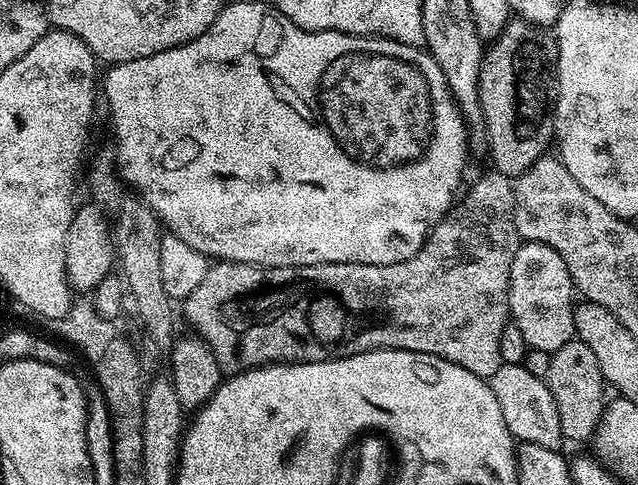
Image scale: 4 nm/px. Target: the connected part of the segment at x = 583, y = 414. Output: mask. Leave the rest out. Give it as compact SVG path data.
M575 338L564 342L560 350L550 353L548 374L544 379L548 390L552 390L552 398L556 402L563 437L567 441L589 441L594 431L598 429L604 407L604 399L602 400L604 381L600 362L596 362L596 354L592 354L592 350L588 350L588 346L584 346L584 342L580 339Z

